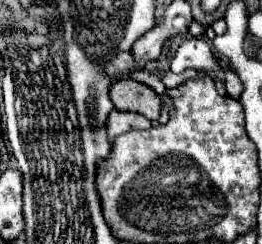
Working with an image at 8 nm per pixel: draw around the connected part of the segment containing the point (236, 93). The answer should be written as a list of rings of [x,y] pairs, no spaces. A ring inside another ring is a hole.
[[[225,69],[225,88],[230,97],[239,99],[243,85],[234,71]]]

